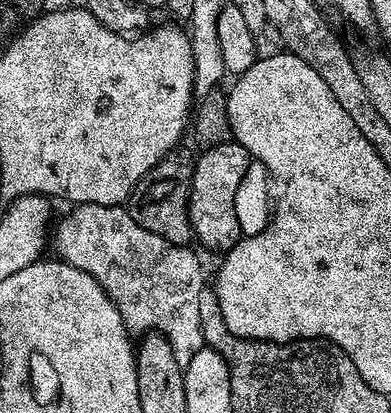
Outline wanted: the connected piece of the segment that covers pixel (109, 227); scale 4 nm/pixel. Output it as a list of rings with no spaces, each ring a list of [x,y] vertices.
[[[99,203],[74,204],[70,209],[73,210],[58,223],[57,234],[53,237],[53,245],[57,248],[56,256],[69,265],[79,267],[81,271],[87,271],[87,275],[91,275],[99,283],[99,287],[103,287],[103,291],[111,299],[111,303],[115,303],[125,328],[129,330],[130,334],[144,335],[152,331],[164,335],[167,343],[171,343],[171,351],[175,351],[175,363],[179,363],[179,367],[183,371],[187,367],[187,363],[191,363],[191,359],[195,359],[195,351],[206,348],[203,327],[199,319],[199,295],[207,288],[207,281],[205,281],[204,271],[201,270],[200,259],[192,253],[192,248],[189,245],[176,245],[159,235],[155,235],[155,231],[147,231],[147,227],[139,227],[139,223],[135,223],[135,219],[131,219],[128,208],[121,205],[100,205]]]

